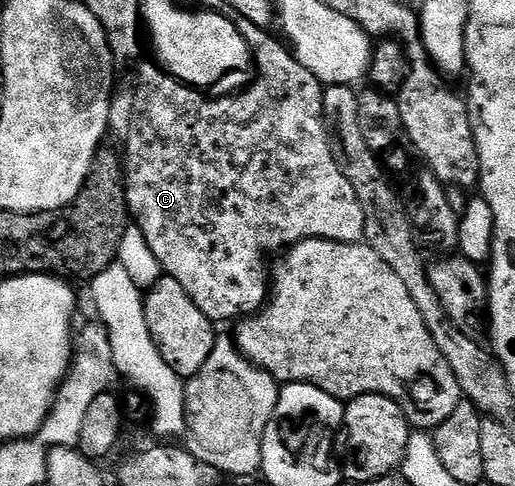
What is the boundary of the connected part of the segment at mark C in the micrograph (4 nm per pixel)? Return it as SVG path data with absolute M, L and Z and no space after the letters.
M249 25L247 29L243 31L243 35L248 45L254 48L255 65L258 70L260 66L261 72L276 86L252 86L249 90L234 95L233 98L212 98L209 102L204 102L203 96L200 95L203 93L199 89L177 82L159 65L144 66L140 70L140 83L136 86L136 95L132 98L132 114L136 119L128 130L126 193L131 221L140 229L142 236L146 236L146 244L150 244L150 252L154 252L161 271L167 277L178 280L178 284L182 284L190 300L194 300L198 309L216 324L243 320L255 314L268 301L270 262L264 259L267 254L279 255L285 248L311 238L321 238L331 242L360 242L364 238L364 213L360 201L334 153L330 130L324 121L324 86L311 73L302 69L286 50L284 52L268 35L269 31L265 27Z

